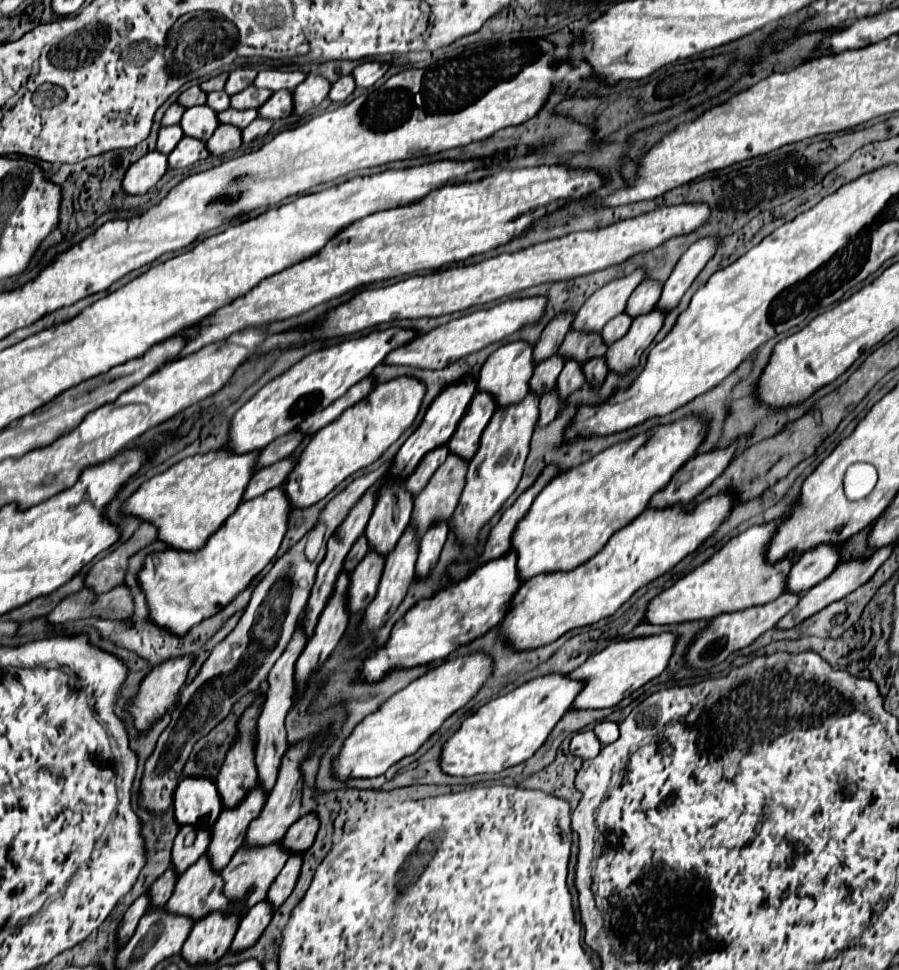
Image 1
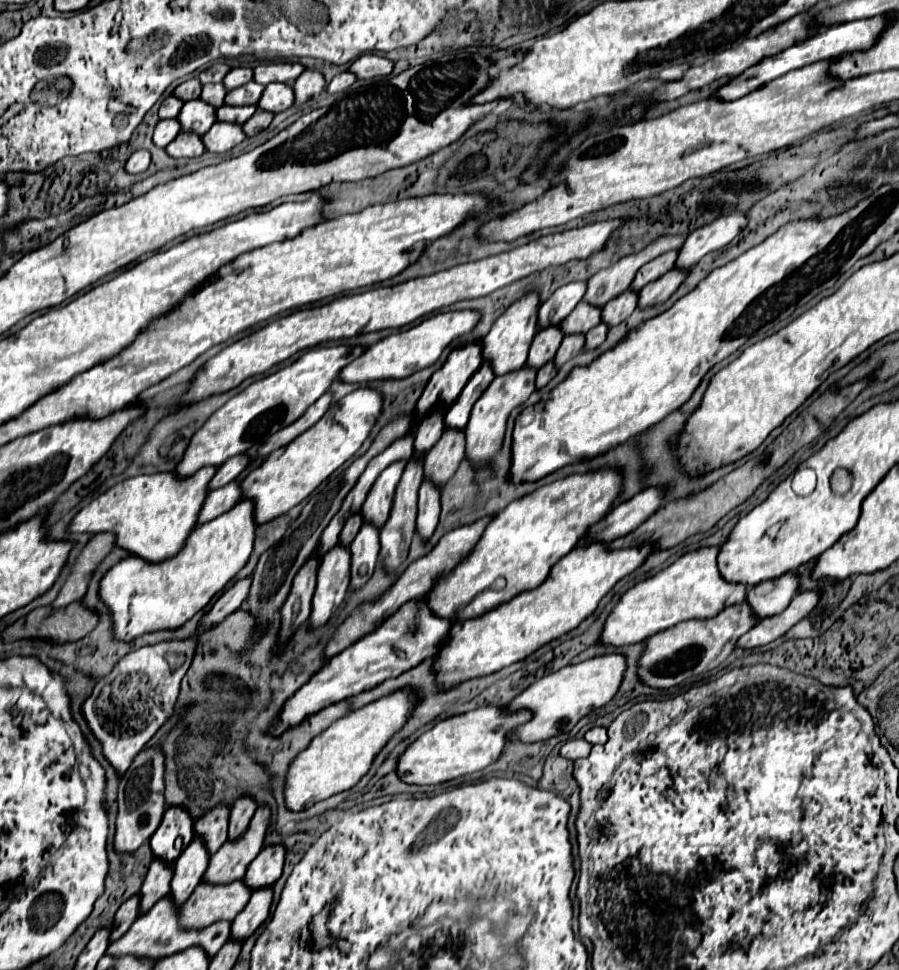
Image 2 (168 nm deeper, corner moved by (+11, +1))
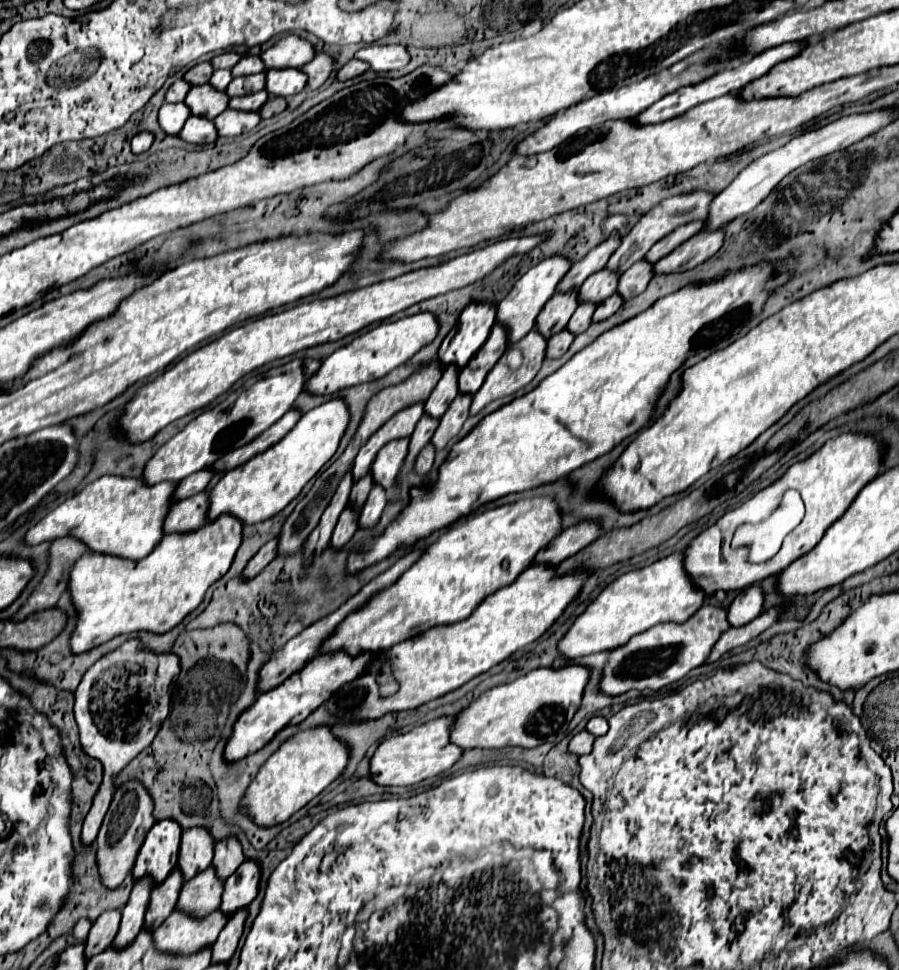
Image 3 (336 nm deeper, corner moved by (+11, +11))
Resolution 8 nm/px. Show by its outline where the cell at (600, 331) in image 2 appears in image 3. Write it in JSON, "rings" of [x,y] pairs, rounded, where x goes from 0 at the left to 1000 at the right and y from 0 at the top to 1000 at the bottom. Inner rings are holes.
{"rings":[[[683,302],[679,308],[670,310],[670,312],[663,316],[663,321],[661,321],[661,325],[659,325],[659,331],[661,331],[661,333],[665,333],[665,331],[676,329],[679,325],[683,325],[683,323],[687,321],[687,316],[690,316],[690,314],[692,314],[692,306]]]}

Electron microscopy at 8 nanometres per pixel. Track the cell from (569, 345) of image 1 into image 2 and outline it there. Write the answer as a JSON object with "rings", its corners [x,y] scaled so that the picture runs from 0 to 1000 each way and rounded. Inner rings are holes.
{"rings":[[[645,310],[641,314],[641,319],[623,333],[623,339],[630,345],[634,345],[634,343],[652,343],[652,341],[656,341],[659,337],[663,337],[670,331],[670,327],[667,327],[670,323],[667,321],[670,319]]]}

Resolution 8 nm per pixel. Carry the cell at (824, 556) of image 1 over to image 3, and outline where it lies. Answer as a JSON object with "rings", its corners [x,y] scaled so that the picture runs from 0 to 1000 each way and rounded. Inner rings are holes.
{"rings":[[[834,603],[825,607],[814,620],[814,624],[810,626],[812,644],[821,646],[834,642],[848,632],[848,626],[850,626],[850,609],[845,603]]]}

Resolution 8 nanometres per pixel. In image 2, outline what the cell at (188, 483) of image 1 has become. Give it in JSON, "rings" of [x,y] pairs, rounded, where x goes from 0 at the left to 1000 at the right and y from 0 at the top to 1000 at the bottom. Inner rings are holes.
{"rings":[[[225,481],[207,494],[194,492],[194,488],[156,490],[129,498],[118,508],[107,512],[100,521],[89,525],[78,537],[78,549],[127,549],[129,564],[158,574],[160,578],[176,580],[194,574],[218,541],[227,512],[231,510],[229,500],[234,498],[240,481]]]}

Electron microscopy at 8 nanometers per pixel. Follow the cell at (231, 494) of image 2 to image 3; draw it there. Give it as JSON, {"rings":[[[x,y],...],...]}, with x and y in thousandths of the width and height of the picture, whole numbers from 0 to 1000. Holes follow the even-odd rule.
{"rings":[[[220,508],[211,514],[196,516],[185,533],[185,549],[196,547],[211,547],[220,545],[231,537],[231,523],[234,523],[234,508]]]}

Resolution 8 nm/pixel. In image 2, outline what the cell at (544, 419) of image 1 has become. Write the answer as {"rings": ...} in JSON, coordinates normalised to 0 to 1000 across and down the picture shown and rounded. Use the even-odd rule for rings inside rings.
{"rings":[[[610,372],[603,380],[598,380],[598,389],[596,389],[596,399],[605,399],[616,387],[618,387],[618,376],[616,376],[616,372]]]}

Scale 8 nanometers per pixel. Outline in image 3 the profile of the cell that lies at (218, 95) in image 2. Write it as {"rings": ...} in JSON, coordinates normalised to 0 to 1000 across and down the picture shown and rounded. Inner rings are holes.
{"rings":[[[242,71],[234,79],[234,88],[240,90],[240,92],[245,92],[245,94],[251,94],[251,90],[254,90],[256,84],[258,84],[258,77],[256,77],[254,71]]]}

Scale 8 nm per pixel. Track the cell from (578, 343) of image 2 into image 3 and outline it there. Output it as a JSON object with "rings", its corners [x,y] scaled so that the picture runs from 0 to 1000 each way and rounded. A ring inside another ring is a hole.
{"rings":[[[647,312],[647,314],[643,314],[643,319],[638,321],[638,325],[636,325],[636,329],[632,331],[632,337],[630,337],[630,339],[632,339],[636,345],[650,343],[650,341],[656,337],[661,319],[663,319],[663,314],[659,314],[659,312]]]}

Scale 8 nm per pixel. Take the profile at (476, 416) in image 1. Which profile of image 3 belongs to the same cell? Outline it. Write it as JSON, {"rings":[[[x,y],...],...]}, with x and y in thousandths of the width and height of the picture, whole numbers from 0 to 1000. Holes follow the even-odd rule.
{"rings":[[[554,333],[547,337],[543,352],[536,356],[536,360],[523,370],[523,374],[512,382],[509,387],[509,399],[514,407],[527,407],[536,395],[543,382],[552,376],[552,372],[563,362],[563,345],[558,345],[558,337]]]}

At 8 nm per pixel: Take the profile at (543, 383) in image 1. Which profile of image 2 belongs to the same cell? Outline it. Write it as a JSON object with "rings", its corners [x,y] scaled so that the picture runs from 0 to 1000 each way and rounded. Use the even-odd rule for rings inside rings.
{"rings":[[[621,335],[616,337],[605,337],[596,343],[592,356],[590,356],[590,366],[585,376],[601,380],[605,374],[610,374],[612,370],[616,370],[623,354],[627,349],[625,339],[621,339]]]}

